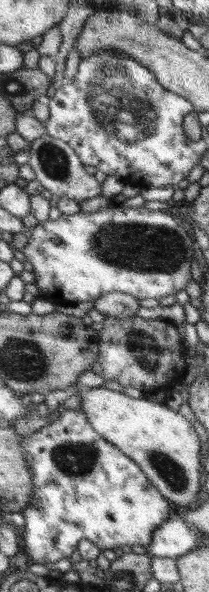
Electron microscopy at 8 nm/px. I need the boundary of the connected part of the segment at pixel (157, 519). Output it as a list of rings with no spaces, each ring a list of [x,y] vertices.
[[[65,409],[57,419],[49,419],[45,427],[23,439],[21,446],[33,478],[33,495],[29,505],[19,512],[25,518],[24,550],[33,563],[45,565],[69,559],[83,539],[93,542],[101,551],[122,545],[149,547],[152,534],[173,515],[175,508],[171,501],[147,479],[133,459],[91,427],[85,411]]]

